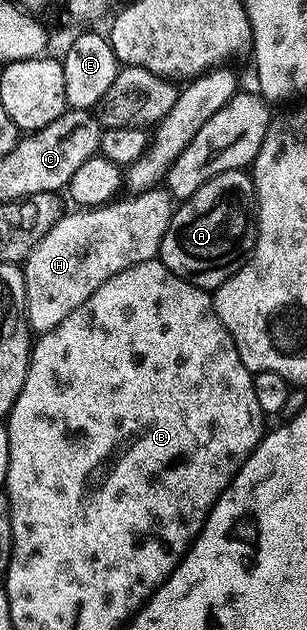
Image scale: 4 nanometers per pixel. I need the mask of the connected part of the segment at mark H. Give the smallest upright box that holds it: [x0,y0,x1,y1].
[21,188,172,332]

